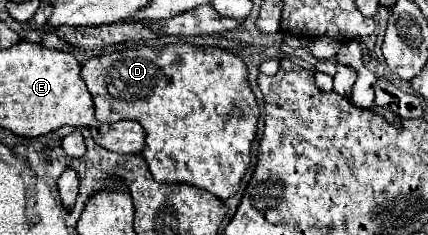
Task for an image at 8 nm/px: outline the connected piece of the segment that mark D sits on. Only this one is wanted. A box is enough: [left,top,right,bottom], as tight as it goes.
[81,45,259,201]

